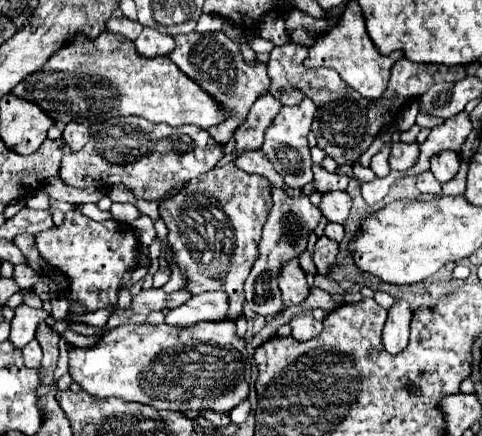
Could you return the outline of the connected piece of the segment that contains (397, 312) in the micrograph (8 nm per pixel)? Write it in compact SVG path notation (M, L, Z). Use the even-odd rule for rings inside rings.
M396 299L394 305L388 309L388 319L384 323L384 349L392 355L398 351L404 351L408 343L408 331L410 331L410 319L412 309L410 303L404 299Z

